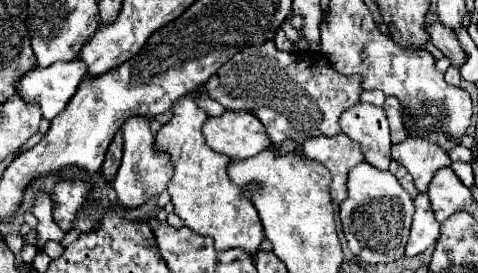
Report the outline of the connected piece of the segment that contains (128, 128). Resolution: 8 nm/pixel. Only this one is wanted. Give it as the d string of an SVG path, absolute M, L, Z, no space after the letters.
M135 116L133 120L127 120L123 126L123 138L125 138L123 162L117 172L117 178L113 180L113 188L117 190L119 204L125 210L135 210L135 208L141 208L143 204L147 204L151 198L159 196L167 188L167 184L173 176L173 168L169 168L169 158L153 148L155 138L153 138L153 134L149 130L149 122L145 118Z

